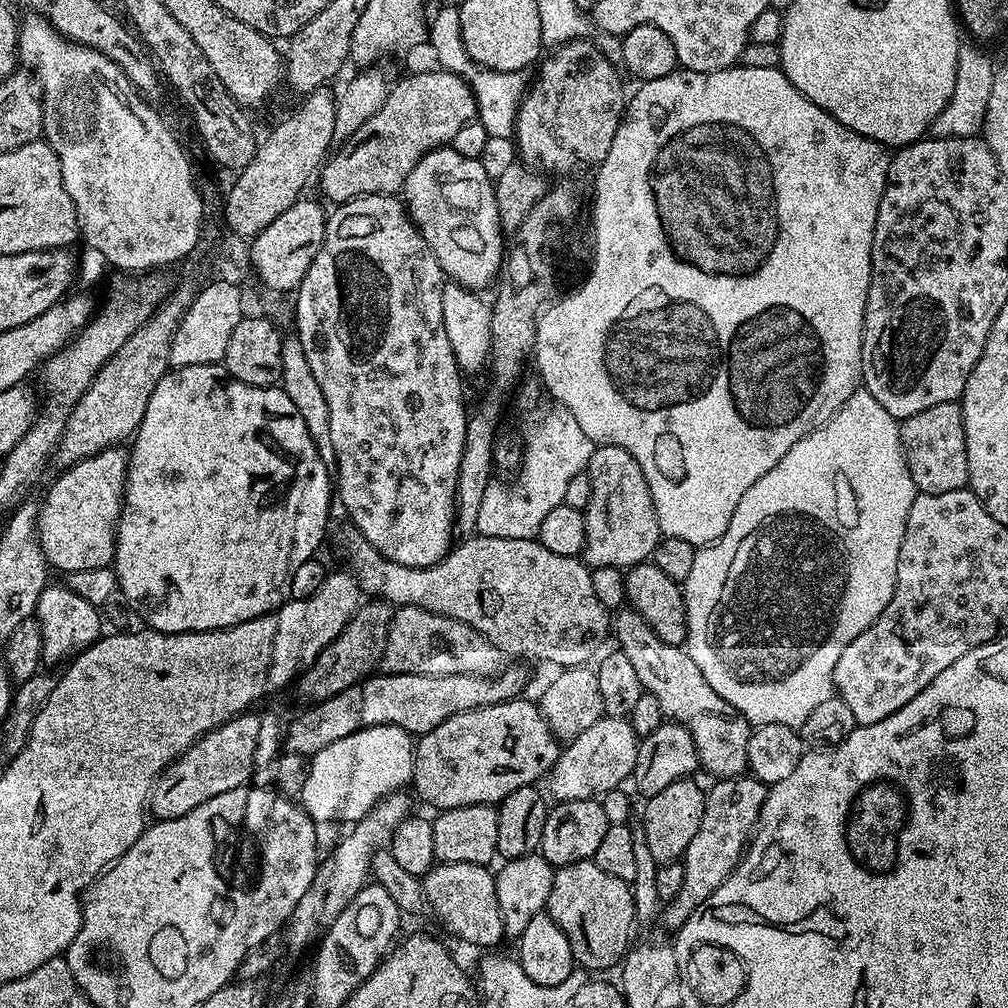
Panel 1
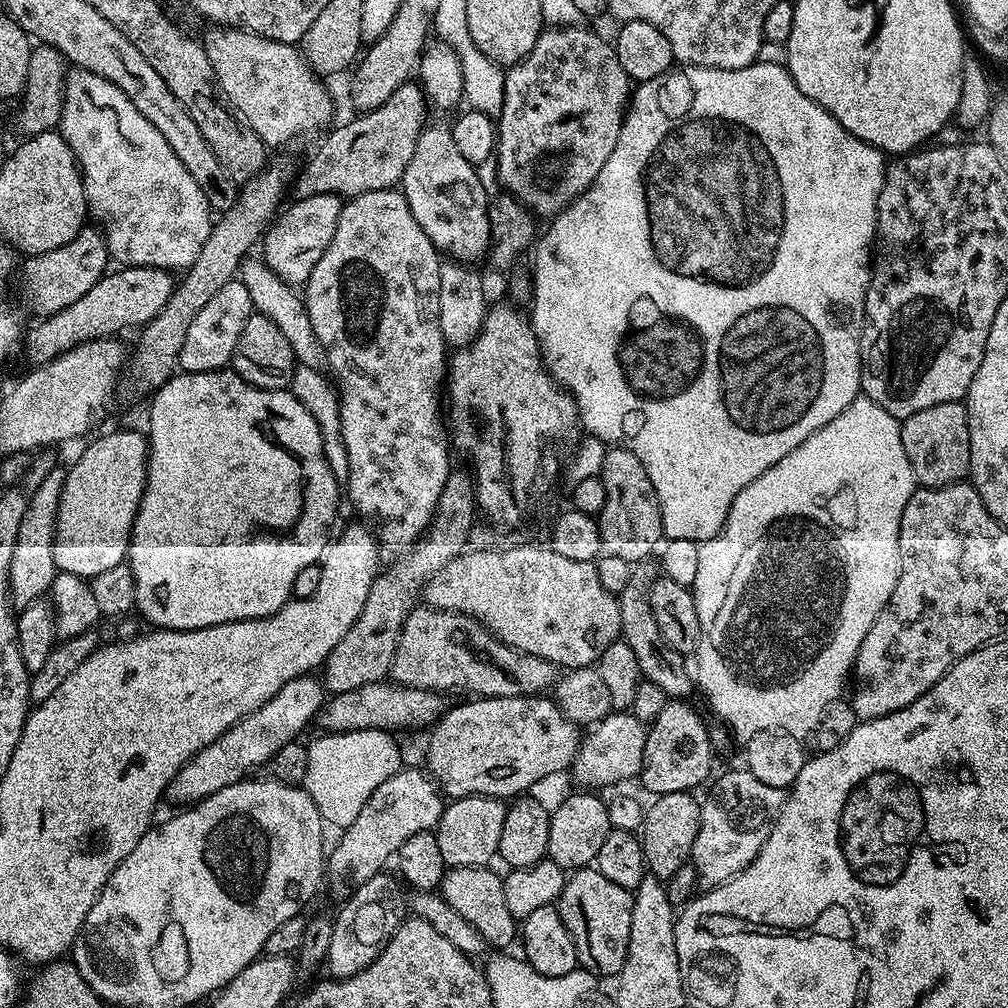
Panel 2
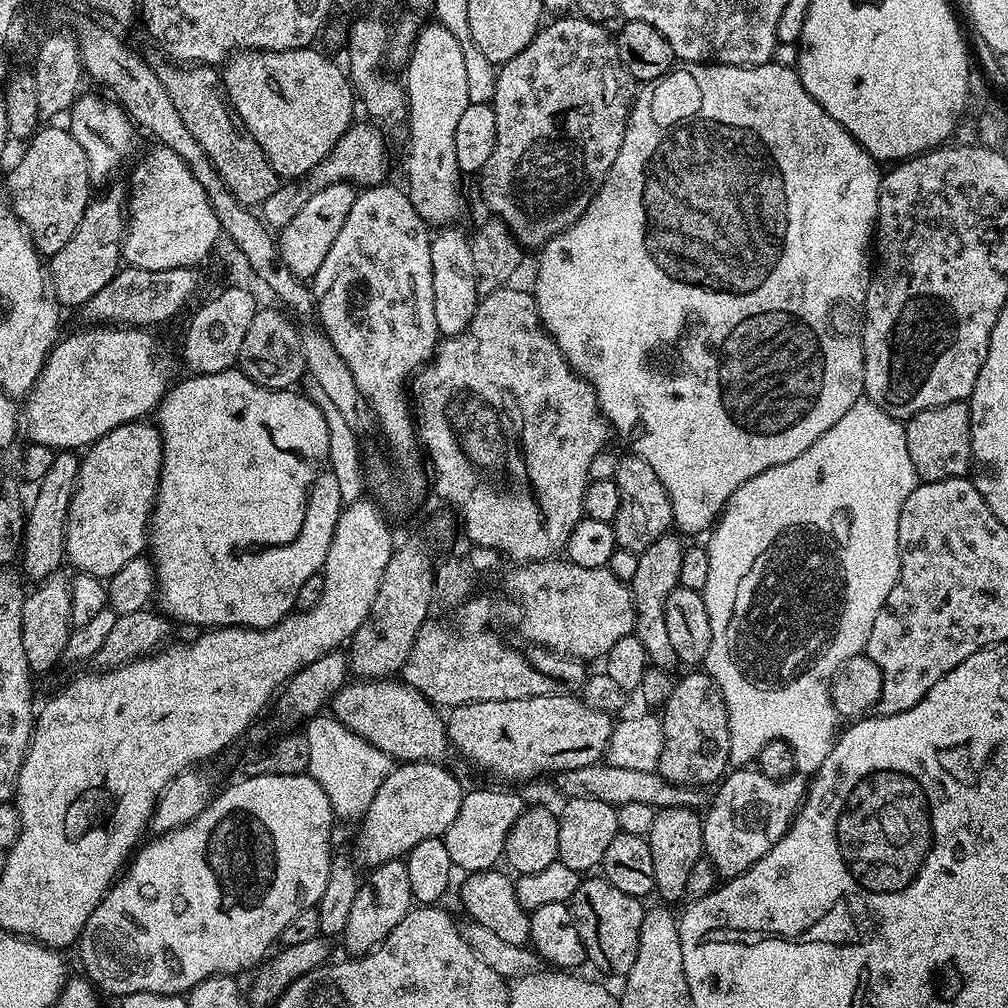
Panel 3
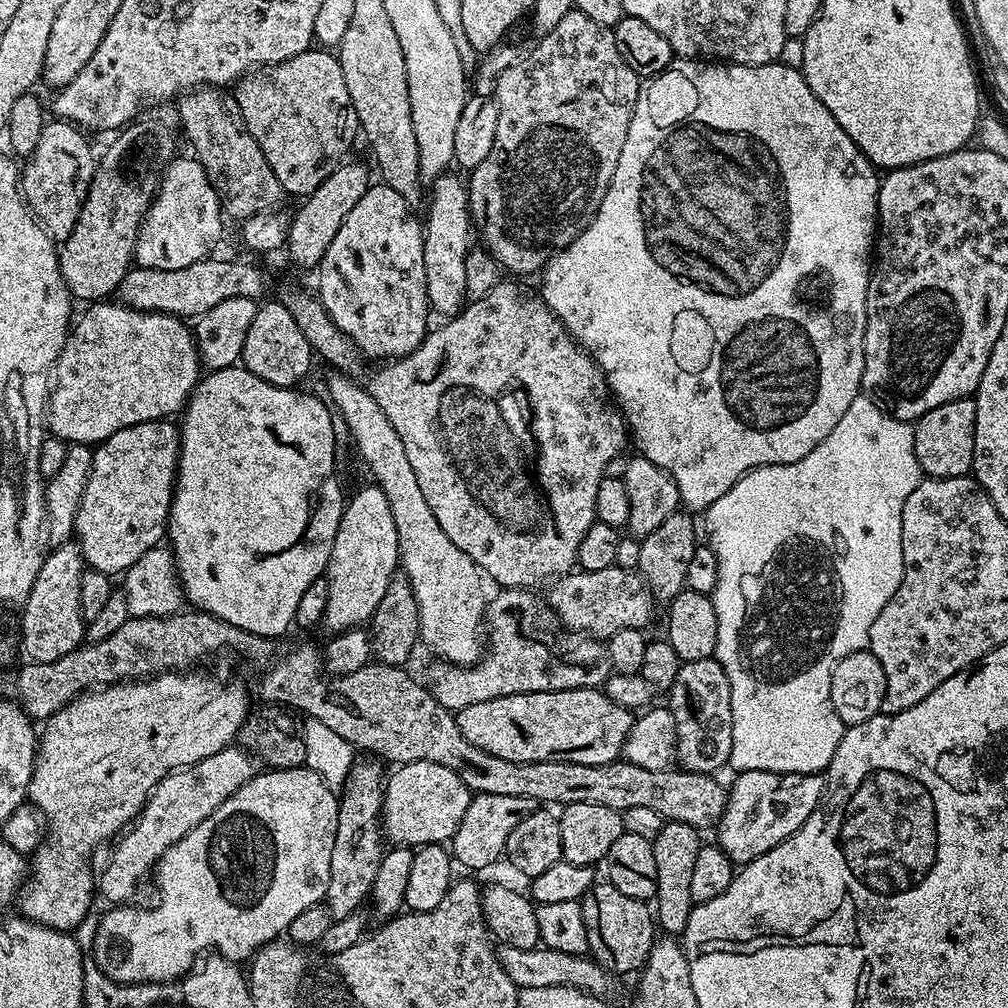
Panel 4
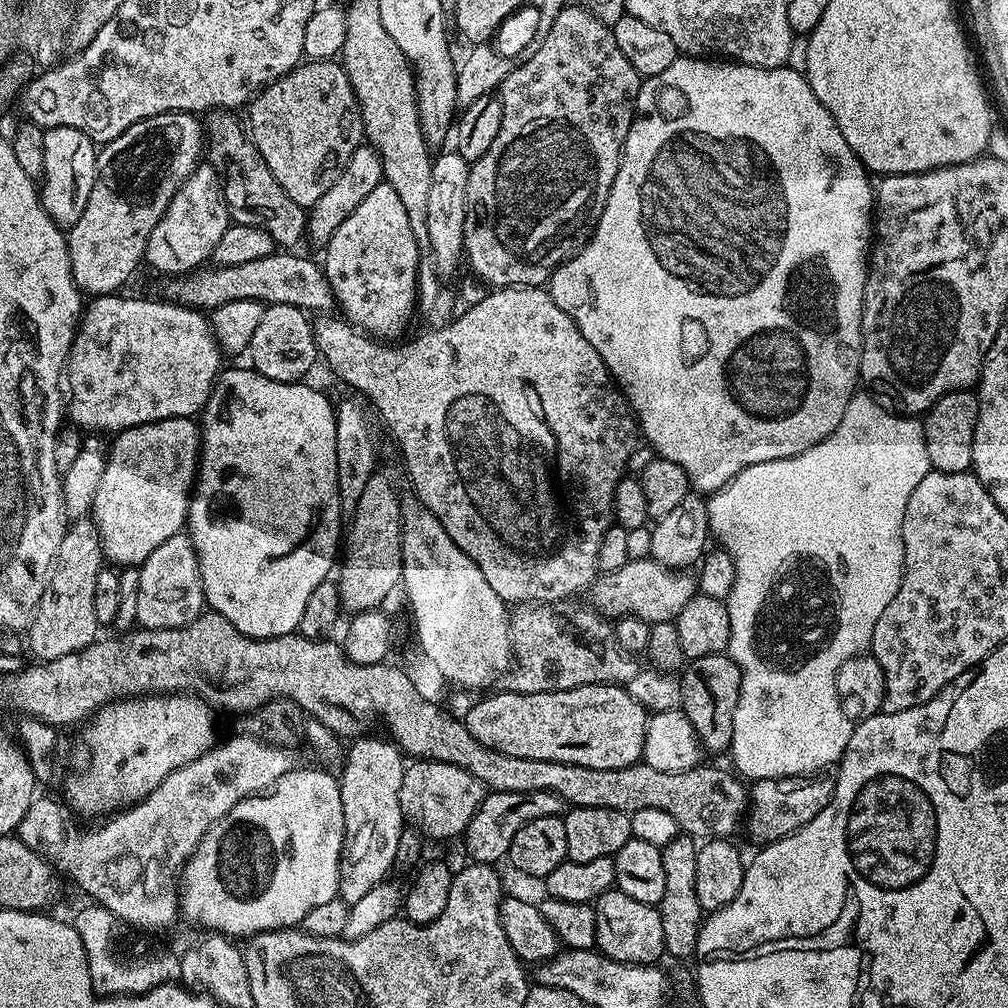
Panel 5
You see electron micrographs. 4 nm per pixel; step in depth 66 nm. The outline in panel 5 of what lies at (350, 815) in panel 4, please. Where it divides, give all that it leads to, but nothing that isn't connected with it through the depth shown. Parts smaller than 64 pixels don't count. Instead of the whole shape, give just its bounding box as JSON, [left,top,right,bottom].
[338,734,406,906]

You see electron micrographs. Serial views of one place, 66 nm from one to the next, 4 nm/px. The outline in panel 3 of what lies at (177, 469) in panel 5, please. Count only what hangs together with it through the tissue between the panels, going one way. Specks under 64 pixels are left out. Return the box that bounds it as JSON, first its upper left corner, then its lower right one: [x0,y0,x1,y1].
[64,419,164,578]

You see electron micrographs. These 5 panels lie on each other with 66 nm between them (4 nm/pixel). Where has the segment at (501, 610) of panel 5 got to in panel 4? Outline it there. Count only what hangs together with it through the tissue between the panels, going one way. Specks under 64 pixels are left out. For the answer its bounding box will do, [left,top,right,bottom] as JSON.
[327,374,486,666]

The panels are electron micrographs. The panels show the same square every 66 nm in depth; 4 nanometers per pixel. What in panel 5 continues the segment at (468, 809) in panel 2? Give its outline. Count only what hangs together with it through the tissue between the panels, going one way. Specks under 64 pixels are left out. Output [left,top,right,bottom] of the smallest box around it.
[462,790,565,865]

